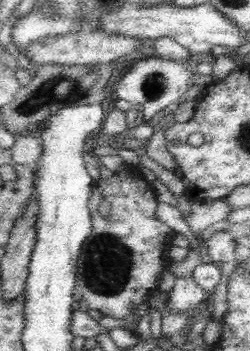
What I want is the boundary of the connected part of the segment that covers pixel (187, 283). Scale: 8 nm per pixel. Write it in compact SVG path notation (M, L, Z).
M181 277L175 279L175 285L169 292L166 303L168 312L198 311L201 302L205 299L205 290L202 290L193 277Z

